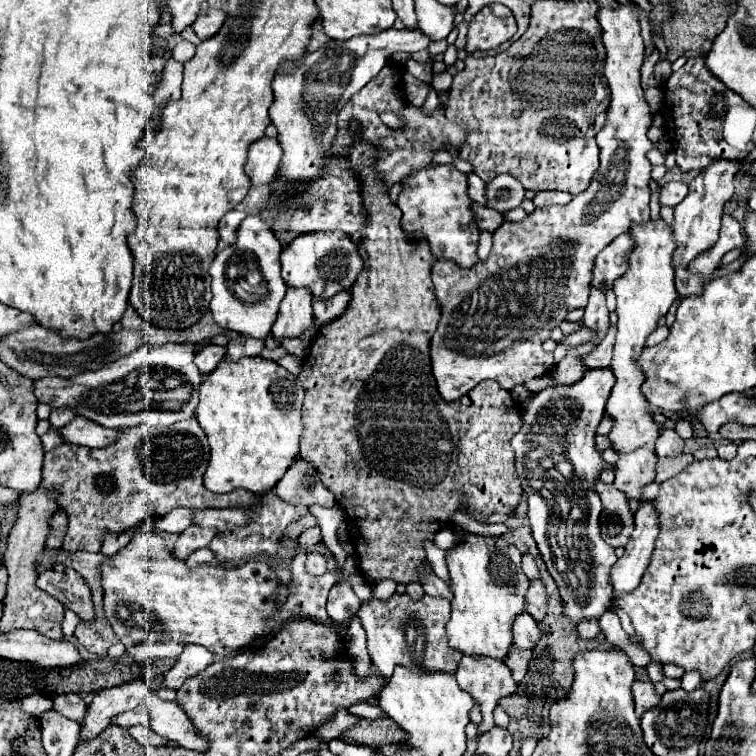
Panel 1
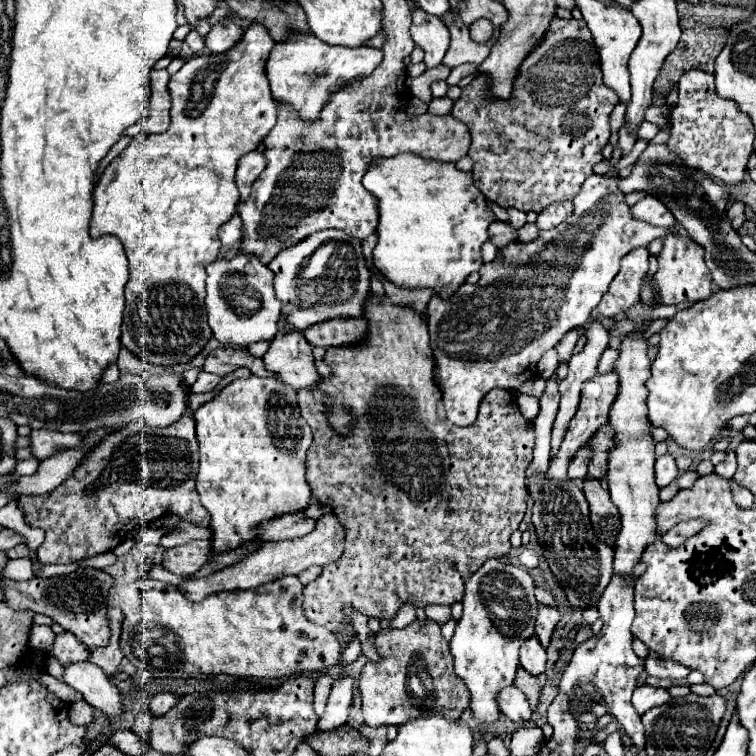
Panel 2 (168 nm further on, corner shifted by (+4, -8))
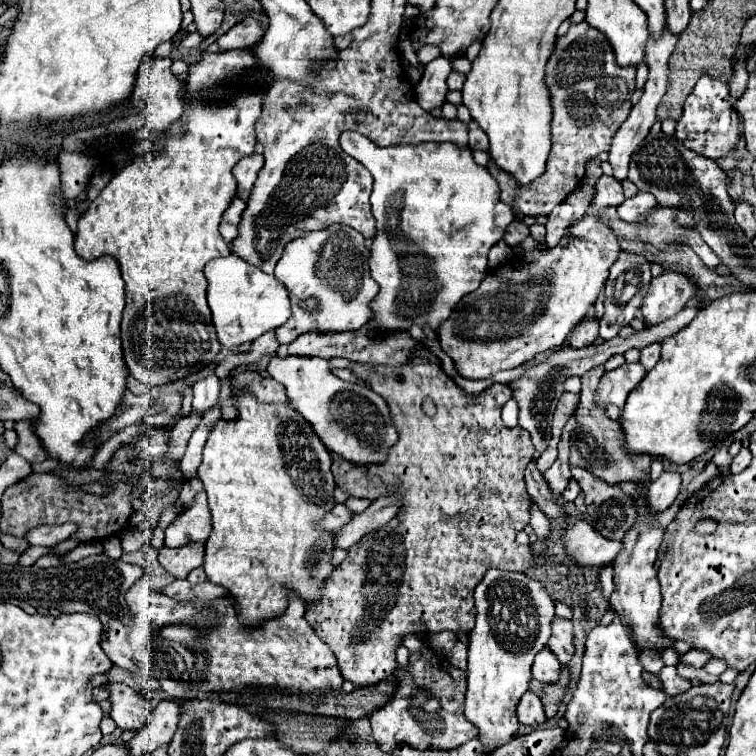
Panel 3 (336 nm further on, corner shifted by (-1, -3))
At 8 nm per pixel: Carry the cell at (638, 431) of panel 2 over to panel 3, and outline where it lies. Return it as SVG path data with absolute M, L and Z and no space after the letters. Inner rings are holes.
M645 473L645 477L641 481L637 481L639 495L633 497L633 507L637 511L637 519L635 519L635 525L625 533L625 537L621 541L623 549L617 553L617 557L613 561L615 591L613 591L609 603L621 615L621 619L633 627L633 637L635 637L635 643L641 651L643 669L657 675L663 667L663 661L659 659L657 651L663 647L671 647L673 641L663 637L661 631L657 631L659 629L657 627L657 623L659 623L657 615L659 615L659 607L661 607L661 593L659 593L659 581L657 581L657 571L655 571L653 563L657 559L657 549L663 541L663 533L665 533L667 525L675 519L681 503L673 503L665 511L651 511L647 505L649 483L651 483L649 473Z

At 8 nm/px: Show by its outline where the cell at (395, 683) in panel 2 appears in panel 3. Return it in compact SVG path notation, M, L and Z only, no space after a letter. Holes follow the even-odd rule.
M437 651L411 653L407 667L397 665L393 679L397 681L391 699L371 713L373 739L381 749L391 751L397 743L409 743L415 749L455 749L469 739L477 737L473 727L463 713L465 695L465 673Z

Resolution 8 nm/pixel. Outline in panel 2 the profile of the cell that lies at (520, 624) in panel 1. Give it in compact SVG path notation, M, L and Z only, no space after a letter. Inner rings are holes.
M532 638L528 642L522 644L520 648L520 664L526 672L534 674L534 676L540 676L546 672L546 650L540 646L538 638Z

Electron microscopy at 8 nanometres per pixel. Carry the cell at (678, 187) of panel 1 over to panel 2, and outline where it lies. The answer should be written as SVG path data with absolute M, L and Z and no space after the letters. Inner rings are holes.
M646 196L640 202L636 202L634 206L630 206L630 214L636 220L648 222L652 226L672 228L672 224L674 224L674 218L670 216L668 208L664 208L664 204L660 204L660 200L656 200L654 196Z

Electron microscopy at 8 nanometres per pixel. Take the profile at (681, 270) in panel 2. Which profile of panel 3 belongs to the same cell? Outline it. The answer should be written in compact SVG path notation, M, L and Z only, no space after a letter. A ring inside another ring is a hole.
M663 269L663 273L651 281L651 287L643 301L643 321L647 325L655 325L677 315L685 307L685 303L695 297L695 291L697 285L689 275Z

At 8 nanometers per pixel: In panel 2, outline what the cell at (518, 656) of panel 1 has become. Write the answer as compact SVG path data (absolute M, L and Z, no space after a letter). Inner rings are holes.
M518 668L514 686L520 688L526 694L526 698L528 698L528 702L530 702L530 706L534 710L538 708L538 698L540 698L540 692L542 692L544 684L546 684L546 676L544 674L542 676L532 676L524 668Z

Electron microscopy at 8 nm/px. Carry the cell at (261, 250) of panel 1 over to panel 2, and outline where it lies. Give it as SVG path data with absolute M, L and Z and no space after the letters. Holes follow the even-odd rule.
M234 256L232 260L216 260L206 266L206 312L214 338L220 344L246 348L252 342L272 340L278 332L282 302L274 294L272 272L260 264L256 256Z

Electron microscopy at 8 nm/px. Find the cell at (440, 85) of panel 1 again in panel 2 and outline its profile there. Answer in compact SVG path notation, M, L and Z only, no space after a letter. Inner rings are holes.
M432 98L428 112L430 112L430 114L438 114L438 116L444 116L444 114L450 114L452 106L454 106L454 102L452 102L450 98Z

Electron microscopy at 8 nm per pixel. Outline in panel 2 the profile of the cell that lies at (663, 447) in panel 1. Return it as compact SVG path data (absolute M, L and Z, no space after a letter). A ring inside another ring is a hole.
M664 454L656 460L656 484L658 488L666 488L670 482L674 482L674 478L678 476L678 468L676 462L670 454Z

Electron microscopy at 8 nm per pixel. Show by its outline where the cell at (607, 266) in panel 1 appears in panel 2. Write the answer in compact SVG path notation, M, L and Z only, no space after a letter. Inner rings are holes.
M634 248L622 258L620 272L598 304L598 312L614 318L640 302L640 286L648 272L648 248Z

